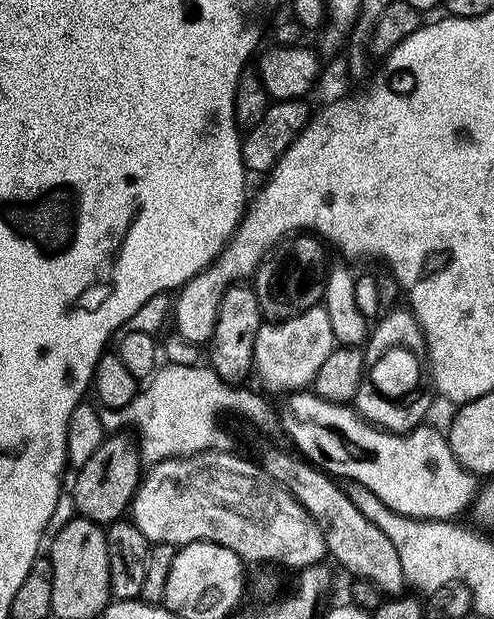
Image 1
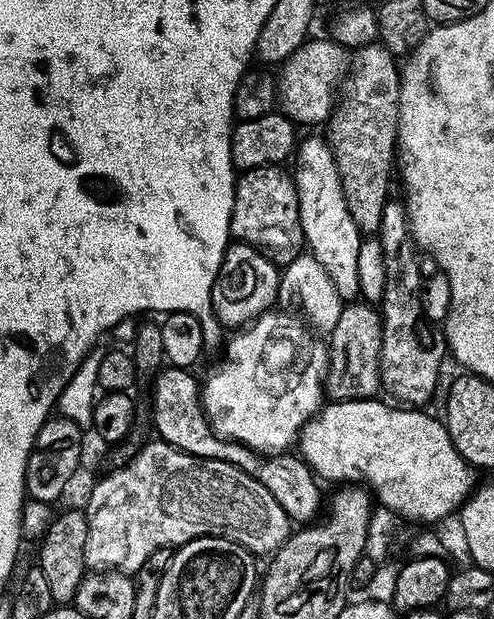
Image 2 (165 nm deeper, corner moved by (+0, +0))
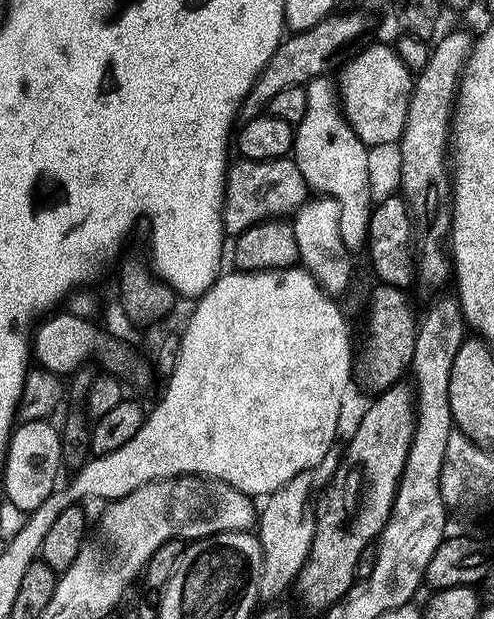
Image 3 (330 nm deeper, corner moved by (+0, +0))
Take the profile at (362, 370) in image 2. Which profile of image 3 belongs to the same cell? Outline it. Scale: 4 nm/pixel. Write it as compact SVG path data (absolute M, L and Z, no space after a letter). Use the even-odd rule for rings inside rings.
M377 283L368 296L368 333L364 336L364 349L358 352L358 380L372 394L379 394L390 386L401 383L412 367L418 312L408 301L409 293L403 288Z

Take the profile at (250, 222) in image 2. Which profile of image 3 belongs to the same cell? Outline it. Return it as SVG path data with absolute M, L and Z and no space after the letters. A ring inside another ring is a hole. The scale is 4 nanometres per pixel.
M237 159L224 178L224 204L220 207L224 231L229 237L240 236L250 226L264 220L291 217L309 199L308 183L302 178L295 159L246 160Z

